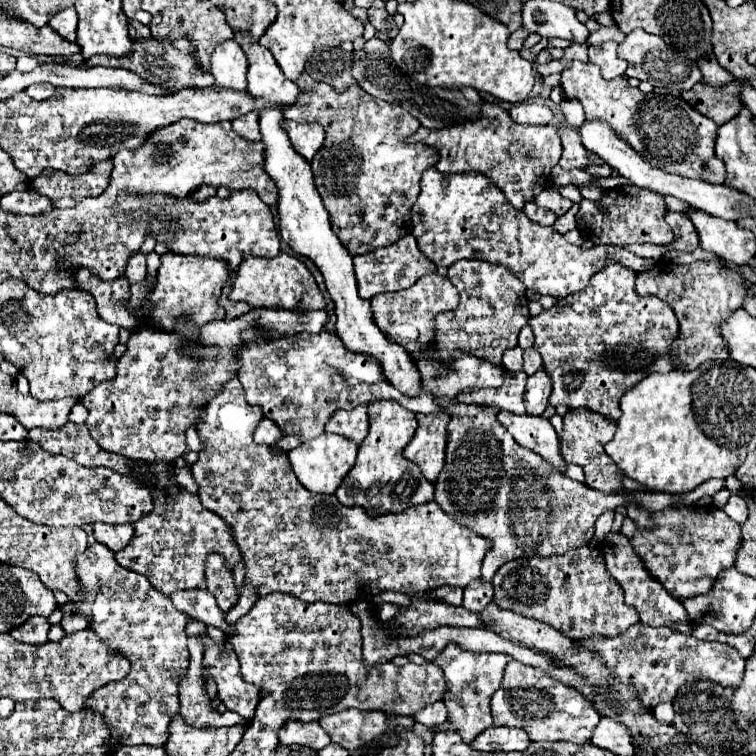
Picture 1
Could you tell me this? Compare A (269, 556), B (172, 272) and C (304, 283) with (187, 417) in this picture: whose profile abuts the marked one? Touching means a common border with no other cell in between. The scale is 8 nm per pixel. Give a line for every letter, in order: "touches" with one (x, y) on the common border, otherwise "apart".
A: touches (211, 398)
B: touches (211, 320)
C: touches (287, 310)

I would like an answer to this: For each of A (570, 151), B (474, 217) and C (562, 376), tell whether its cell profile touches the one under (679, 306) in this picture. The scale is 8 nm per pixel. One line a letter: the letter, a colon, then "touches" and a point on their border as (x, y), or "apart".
A: apart
B: touches (649, 268)
C: touches (670, 308)

